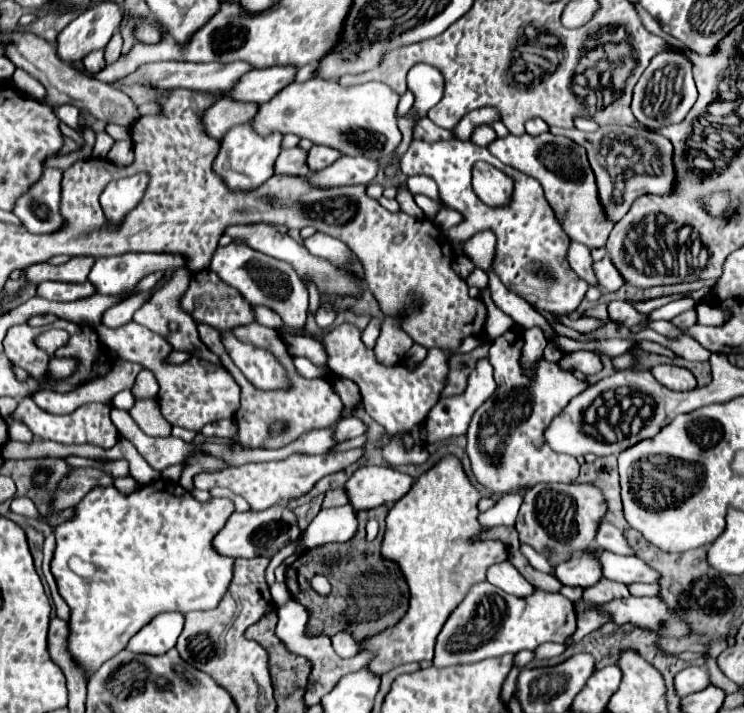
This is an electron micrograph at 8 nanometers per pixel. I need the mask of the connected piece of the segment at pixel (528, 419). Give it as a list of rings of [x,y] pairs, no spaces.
[[[507,330],[503,336],[493,340],[489,348],[489,362],[495,368],[497,390],[475,410],[467,430],[467,456],[471,460],[473,476],[493,494],[525,492],[541,482],[569,484],[575,482],[579,474],[577,460],[569,454],[553,452],[543,440],[543,430],[573,396],[587,388],[587,382],[547,360],[537,366],[537,380],[531,382],[517,364],[521,336],[521,332]]]

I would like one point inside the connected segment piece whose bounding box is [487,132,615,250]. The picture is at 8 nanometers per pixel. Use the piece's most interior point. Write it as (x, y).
(561, 166)

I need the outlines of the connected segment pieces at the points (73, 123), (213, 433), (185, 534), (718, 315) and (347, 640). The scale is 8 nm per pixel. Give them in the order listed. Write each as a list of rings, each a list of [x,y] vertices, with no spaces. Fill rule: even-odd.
[[[59,106],[55,110],[55,114],[67,124],[71,126],[75,132],[81,132],[81,126],[79,126],[79,110],[73,108],[73,106]]]
[[[233,420],[211,422],[201,430],[201,434],[207,438],[233,438],[237,434],[237,424]]]
[[[157,480],[141,486],[129,496],[121,496],[113,486],[97,486],[77,504],[75,518],[55,528],[57,548],[51,562],[51,572],[57,580],[59,594],[71,608],[67,652],[85,672],[85,680],[89,680],[103,662],[121,652],[127,642],[157,614],[187,614],[193,610],[217,608],[233,576],[233,558],[219,556],[213,550],[211,540],[225,526],[231,512],[233,504],[225,498],[213,498],[211,502],[201,504],[177,482]],[[73,556],[81,558],[83,562],[91,562],[97,568],[95,574],[89,578],[75,574],[69,568],[69,560]]]
[[[697,304],[697,324],[711,324],[711,326],[717,326],[717,324],[723,324],[727,320],[727,312],[725,310],[719,310],[711,304]]]
[[[339,632],[337,636],[331,638],[333,642],[333,650],[337,656],[341,658],[351,658],[355,654],[355,648],[357,648],[357,642],[347,634],[347,632]]]

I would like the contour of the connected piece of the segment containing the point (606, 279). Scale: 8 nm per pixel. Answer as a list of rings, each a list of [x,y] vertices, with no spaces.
[[[605,256],[601,262],[593,264],[595,272],[597,272],[597,280],[601,280],[601,286],[609,292],[617,292],[621,286],[625,286],[625,278],[621,276],[621,272],[613,266],[611,258]]]

